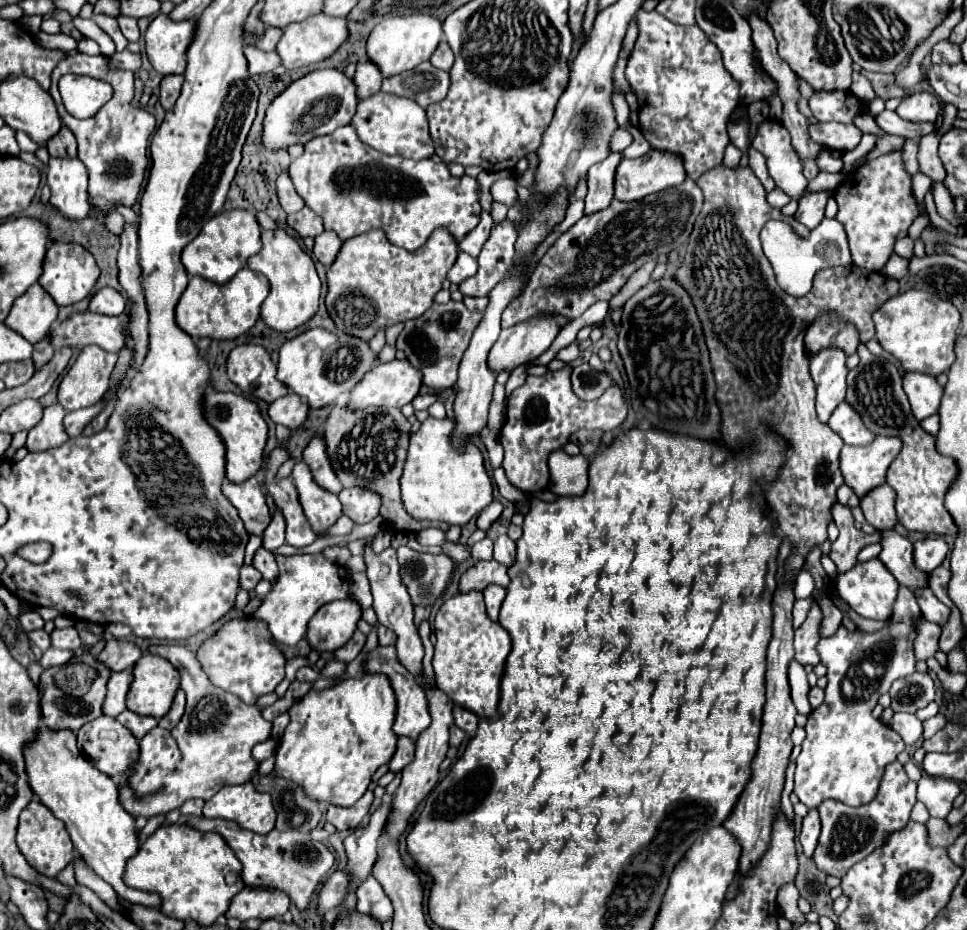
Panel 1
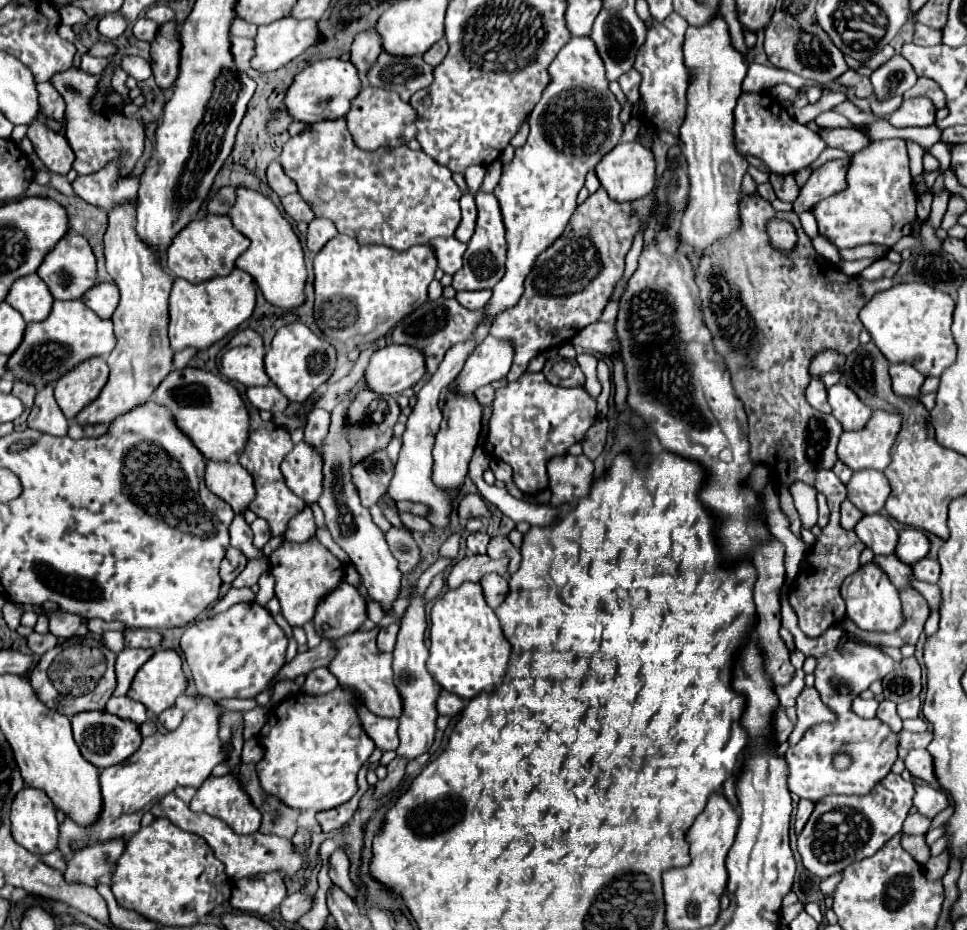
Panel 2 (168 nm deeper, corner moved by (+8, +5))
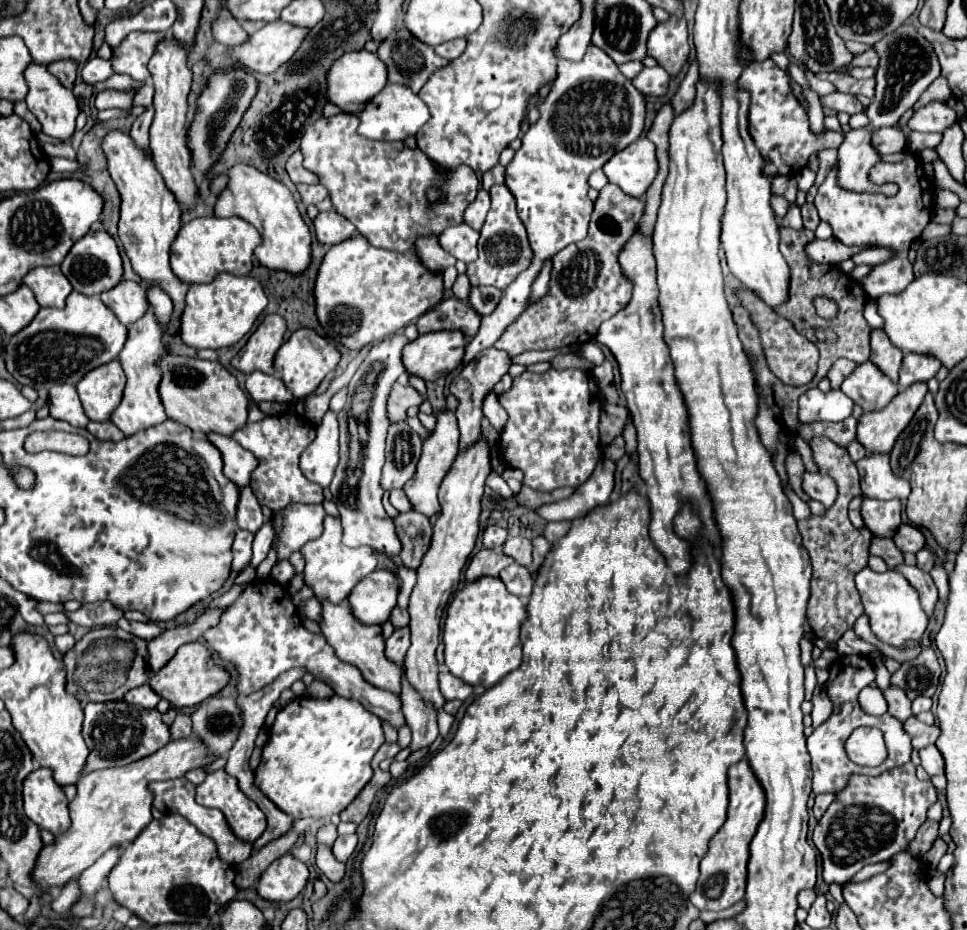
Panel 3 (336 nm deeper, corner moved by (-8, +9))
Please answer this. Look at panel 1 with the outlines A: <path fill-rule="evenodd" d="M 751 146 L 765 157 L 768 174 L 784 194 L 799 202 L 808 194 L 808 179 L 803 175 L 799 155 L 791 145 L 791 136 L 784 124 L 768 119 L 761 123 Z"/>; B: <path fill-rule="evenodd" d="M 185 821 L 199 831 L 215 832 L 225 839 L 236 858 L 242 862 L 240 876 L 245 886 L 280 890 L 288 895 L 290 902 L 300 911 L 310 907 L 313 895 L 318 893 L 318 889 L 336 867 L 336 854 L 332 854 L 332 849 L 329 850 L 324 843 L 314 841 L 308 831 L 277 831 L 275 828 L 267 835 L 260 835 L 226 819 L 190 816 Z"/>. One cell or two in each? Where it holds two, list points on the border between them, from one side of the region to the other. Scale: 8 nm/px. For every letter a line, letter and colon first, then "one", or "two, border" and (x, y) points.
A: one
B: one

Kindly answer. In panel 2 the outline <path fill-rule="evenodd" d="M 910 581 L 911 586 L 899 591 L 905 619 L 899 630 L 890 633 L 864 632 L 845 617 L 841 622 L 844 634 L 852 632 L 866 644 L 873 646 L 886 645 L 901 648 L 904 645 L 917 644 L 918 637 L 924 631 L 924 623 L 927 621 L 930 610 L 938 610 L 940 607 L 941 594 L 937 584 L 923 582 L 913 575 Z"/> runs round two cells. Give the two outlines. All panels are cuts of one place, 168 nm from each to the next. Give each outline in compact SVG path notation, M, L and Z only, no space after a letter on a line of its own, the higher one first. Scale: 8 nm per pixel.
M911 575L910 577L911 587L918 590L922 596L924 596L925 600L929 604L930 609L939 609L941 594L940 589L938 589L937 584L929 584L927 582L923 582L918 580L915 576Z
M908 586L907 589L902 589L899 591L899 596L901 597L905 619L899 630L890 633L864 632L864 630L858 629L854 622L845 617L841 622L844 634L852 632L863 639L866 644L873 646L886 645L901 648L904 645L917 644L916 642L924 631L924 623L927 621L931 609L924 596L914 587Z

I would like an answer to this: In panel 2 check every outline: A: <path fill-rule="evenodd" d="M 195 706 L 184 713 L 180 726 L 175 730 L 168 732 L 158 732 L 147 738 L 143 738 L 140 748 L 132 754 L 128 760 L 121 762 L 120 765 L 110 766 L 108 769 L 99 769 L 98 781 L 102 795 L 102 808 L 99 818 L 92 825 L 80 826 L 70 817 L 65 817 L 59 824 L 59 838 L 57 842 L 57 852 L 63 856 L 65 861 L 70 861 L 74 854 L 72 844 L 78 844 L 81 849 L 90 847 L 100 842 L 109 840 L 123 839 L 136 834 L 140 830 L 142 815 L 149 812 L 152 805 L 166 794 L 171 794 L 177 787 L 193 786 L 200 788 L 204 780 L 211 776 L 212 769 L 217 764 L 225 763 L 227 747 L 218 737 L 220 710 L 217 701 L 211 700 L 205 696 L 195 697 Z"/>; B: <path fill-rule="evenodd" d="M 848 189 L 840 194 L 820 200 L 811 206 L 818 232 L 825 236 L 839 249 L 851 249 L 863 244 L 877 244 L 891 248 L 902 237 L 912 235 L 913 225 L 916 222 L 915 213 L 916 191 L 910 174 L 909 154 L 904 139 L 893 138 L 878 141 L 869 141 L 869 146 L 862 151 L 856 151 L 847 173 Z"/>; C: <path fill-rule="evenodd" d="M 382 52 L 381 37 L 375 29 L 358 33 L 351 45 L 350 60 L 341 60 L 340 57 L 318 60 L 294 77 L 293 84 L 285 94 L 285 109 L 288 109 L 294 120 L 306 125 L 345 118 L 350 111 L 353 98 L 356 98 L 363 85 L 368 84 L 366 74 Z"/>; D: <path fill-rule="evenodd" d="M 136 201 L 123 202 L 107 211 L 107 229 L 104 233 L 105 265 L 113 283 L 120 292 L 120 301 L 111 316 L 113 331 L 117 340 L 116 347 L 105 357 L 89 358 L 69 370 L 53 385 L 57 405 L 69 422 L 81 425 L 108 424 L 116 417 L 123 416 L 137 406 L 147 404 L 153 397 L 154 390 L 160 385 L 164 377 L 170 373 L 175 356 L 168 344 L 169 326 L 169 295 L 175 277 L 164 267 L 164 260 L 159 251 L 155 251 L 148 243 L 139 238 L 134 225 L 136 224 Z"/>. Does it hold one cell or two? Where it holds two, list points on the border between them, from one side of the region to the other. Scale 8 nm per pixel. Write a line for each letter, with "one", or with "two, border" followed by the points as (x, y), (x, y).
A: one
B: one
C: two, border (350, 59), (351, 63), (358, 70), (359, 78), (363, 84)
D: two, border (106, 358), (108, 378), (95, 399), (75, 416), (75, 421)

